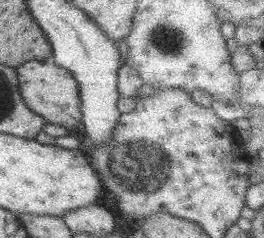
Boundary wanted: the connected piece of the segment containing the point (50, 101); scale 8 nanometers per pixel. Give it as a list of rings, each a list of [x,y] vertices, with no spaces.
[[[27,61],[17,67],[17,83],[19,94],[25,105],[37,115],[40,115],[51,125],[59,125],[69,132],[74,132],[82,123],[80,99],[77,83],[69,70],[53,63]]]

